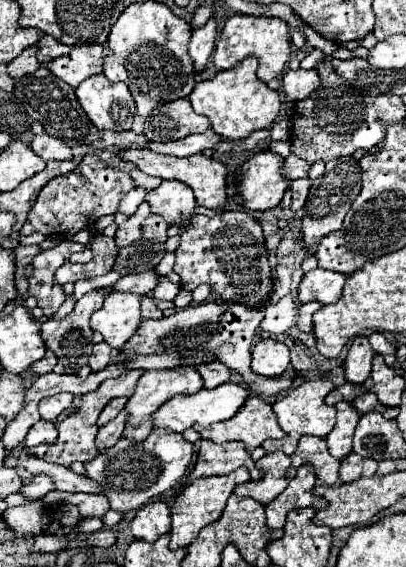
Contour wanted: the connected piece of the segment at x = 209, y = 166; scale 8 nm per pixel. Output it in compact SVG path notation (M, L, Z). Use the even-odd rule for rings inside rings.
M129 147L125 151L121 151L121 159L123 161L131 161L137 165L137 169L141 169L145 175L155 175L161 179L177 179L185 185L189 185L195 193L197 205L221 211L225 207L225 177L227 177L227 169L223 163L205 157L203 153L195 153L189 157L173 157L173 155L161 155L161 153L153 153L149 149L135 149Z

